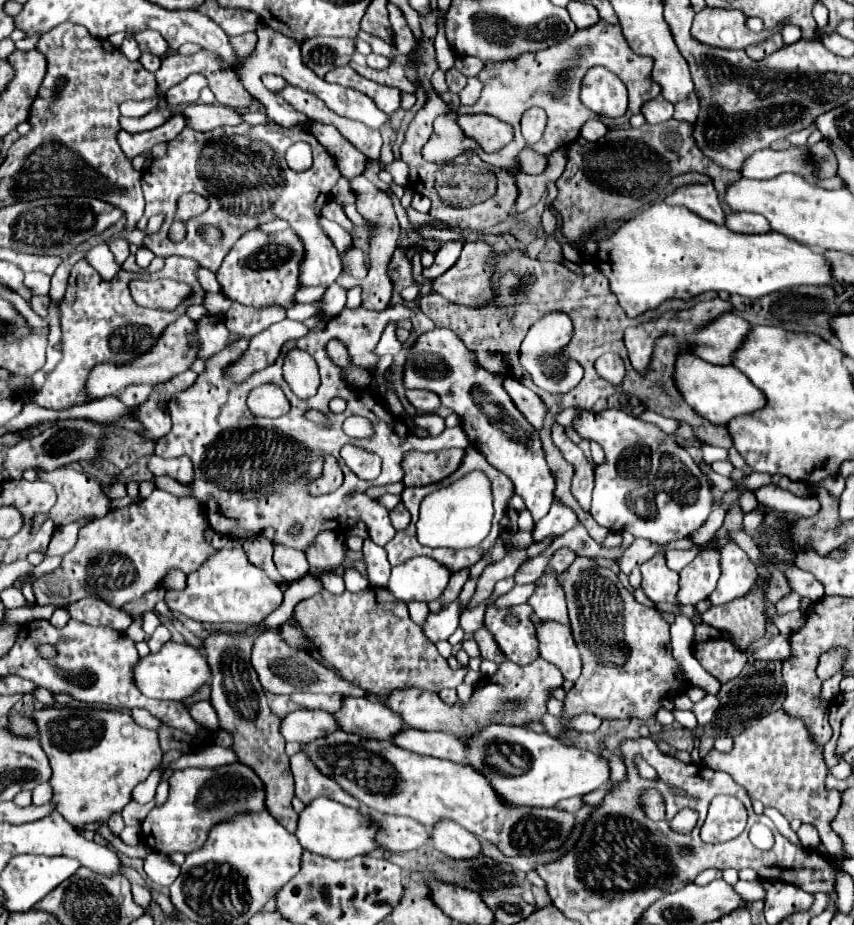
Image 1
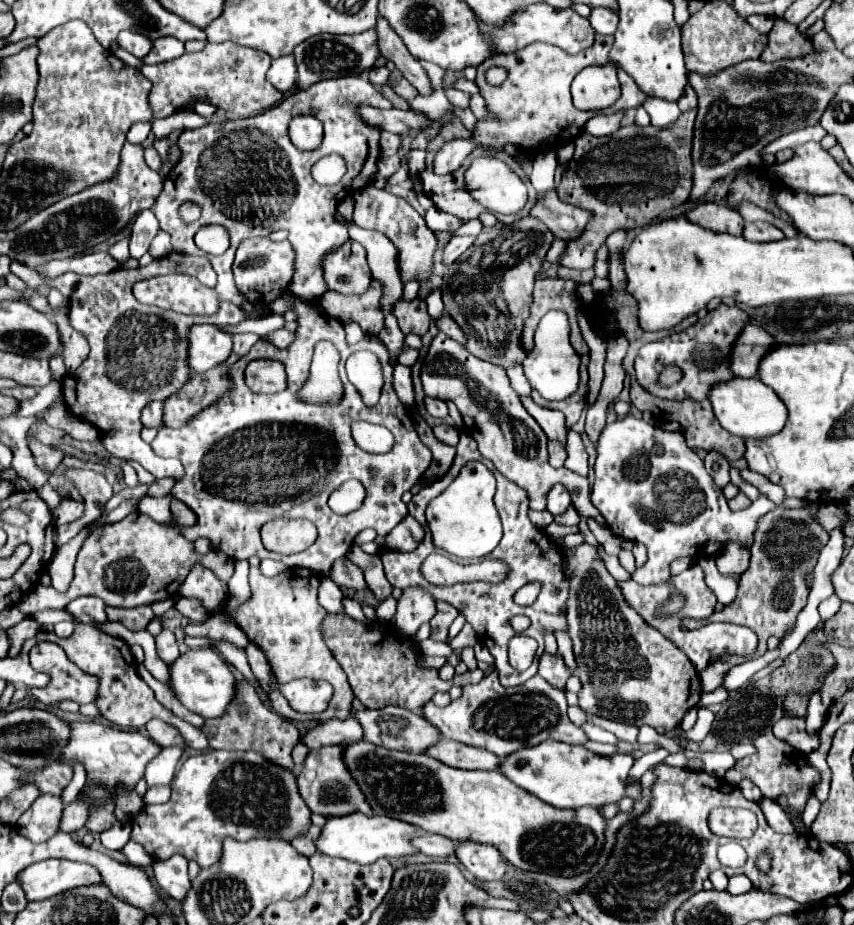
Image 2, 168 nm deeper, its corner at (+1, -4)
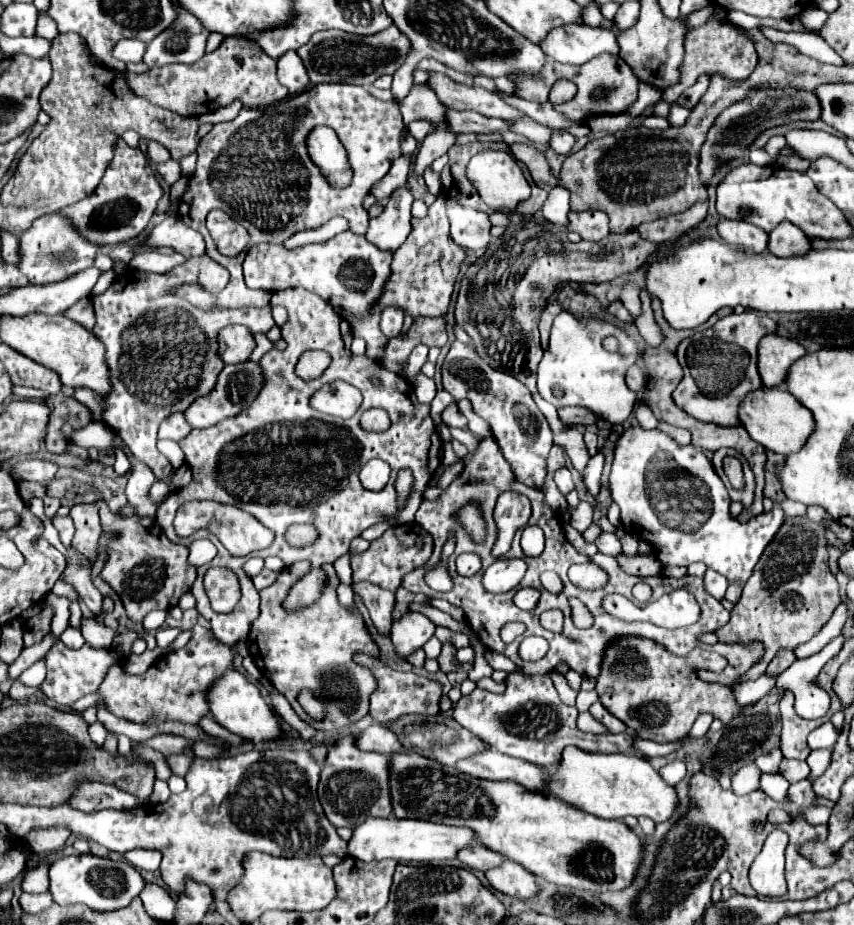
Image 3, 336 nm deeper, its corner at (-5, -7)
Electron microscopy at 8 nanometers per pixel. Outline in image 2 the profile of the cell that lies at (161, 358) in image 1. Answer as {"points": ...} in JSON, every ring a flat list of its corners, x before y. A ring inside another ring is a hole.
{"points":[[194,324,190,340,192,372,200,374,228,360,232,352,232,334,214,324]]}

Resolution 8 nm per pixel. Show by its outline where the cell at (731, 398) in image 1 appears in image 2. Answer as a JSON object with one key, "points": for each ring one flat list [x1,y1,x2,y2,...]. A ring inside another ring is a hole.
{"points":[[734,378,730,382,716,384,710,390,710,402,716,418,720,420,720,426,744,440,762,440,774,436,788,422,788,408,778,398,778,394,772,388,768,388,760,378]]}

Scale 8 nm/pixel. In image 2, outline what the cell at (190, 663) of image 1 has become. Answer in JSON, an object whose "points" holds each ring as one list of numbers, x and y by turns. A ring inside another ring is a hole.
{"points":[[204,646,198,650,188,650,186,654,176,660,176,664,170,666,170,690,176,694,176,698,192,712,200,714,202,718,220,718,228,704,236,696,236,678,228,666,226,660,222,660,214,648]]}

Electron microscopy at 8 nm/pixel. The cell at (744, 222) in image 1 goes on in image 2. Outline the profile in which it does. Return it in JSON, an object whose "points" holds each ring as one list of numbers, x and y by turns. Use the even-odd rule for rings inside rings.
{"points":[[752,222,752,224,746,224,744,238,752,242,774,242,774,240,782,240,784,232,768,222]]}

